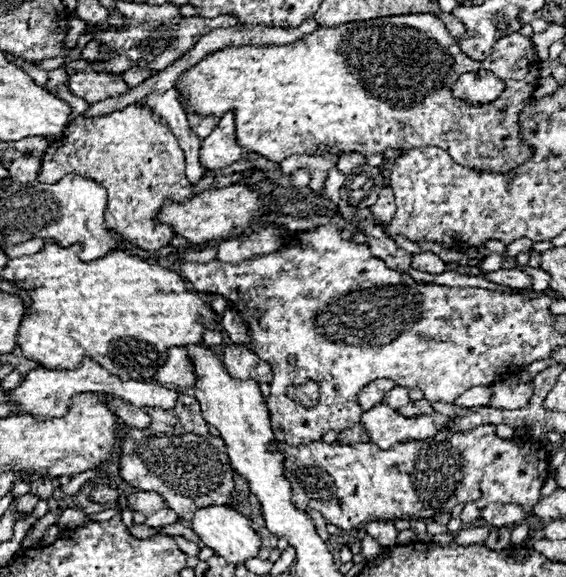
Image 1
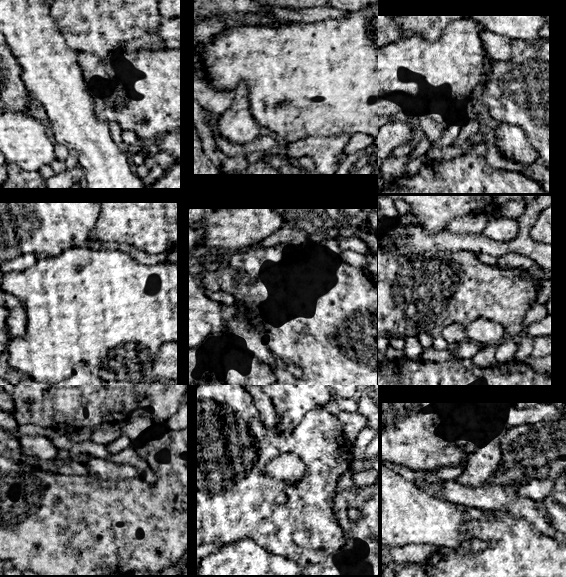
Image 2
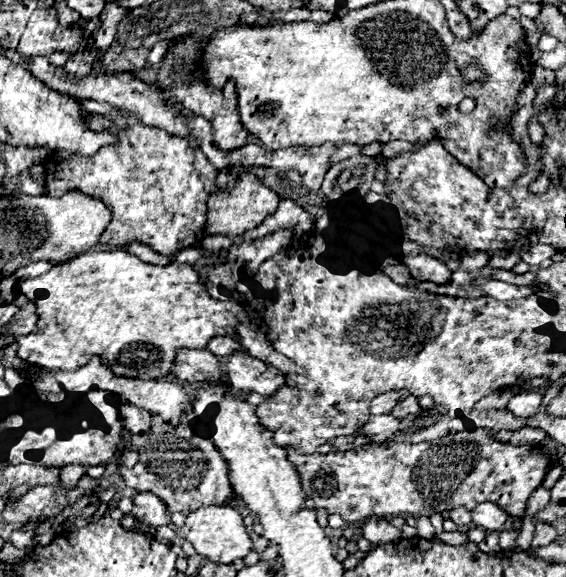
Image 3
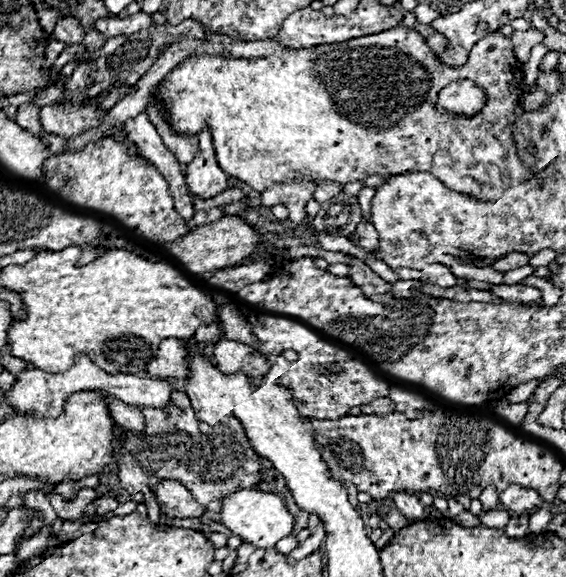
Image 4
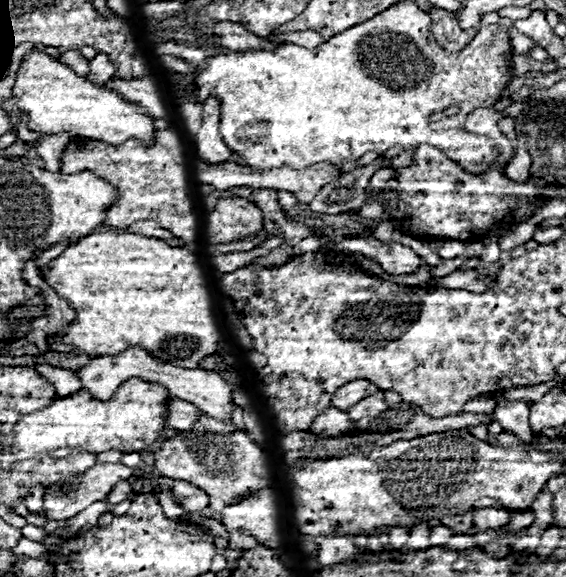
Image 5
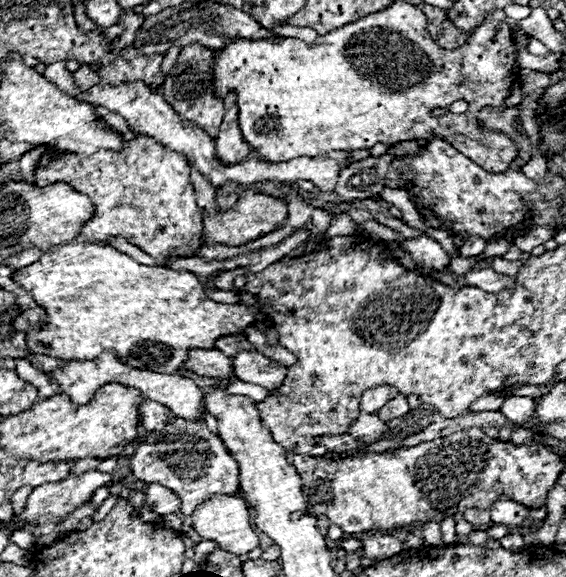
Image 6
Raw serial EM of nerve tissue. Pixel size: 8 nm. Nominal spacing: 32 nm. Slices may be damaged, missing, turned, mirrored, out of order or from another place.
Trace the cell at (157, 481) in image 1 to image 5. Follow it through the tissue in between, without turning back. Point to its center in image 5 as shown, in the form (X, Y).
(222, 461)

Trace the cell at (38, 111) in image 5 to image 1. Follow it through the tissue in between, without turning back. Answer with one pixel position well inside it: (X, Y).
(13, 108)

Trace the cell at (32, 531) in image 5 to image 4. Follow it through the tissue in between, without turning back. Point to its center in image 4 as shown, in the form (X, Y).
(28, 550)

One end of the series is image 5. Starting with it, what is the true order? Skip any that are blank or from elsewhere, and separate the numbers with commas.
5, 6, 3, 2, 4, 1

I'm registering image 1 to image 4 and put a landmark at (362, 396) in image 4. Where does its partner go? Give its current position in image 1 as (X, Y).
(333, 422)

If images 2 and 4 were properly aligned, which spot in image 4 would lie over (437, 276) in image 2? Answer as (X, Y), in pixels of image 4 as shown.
(473, 433)

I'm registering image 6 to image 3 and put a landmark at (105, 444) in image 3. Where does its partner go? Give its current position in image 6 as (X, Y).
(114, 438)

